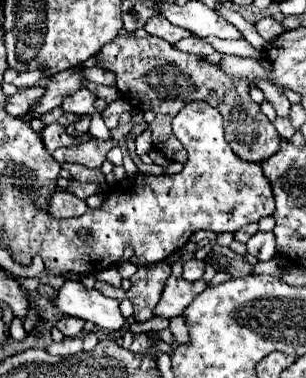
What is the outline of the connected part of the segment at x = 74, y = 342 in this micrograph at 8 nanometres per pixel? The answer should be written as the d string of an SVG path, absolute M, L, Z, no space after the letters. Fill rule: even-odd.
M73 337L73 339L63 339L61 343L51 343L47 347L47 351L51 355L61 355L61 357L67 357L67 355L75 355L79 351L83 351L83 339L81 337Z

